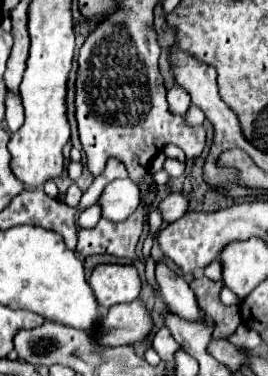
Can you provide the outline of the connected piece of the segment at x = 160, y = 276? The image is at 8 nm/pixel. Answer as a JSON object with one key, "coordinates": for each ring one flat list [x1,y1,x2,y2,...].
{"coordinates":[[162,259,156,261,156,281,160,285,164,301,178,317,188,321,196,321,202,317,196,305,196,297,188,287,188,283,180,275,176,275]]}

